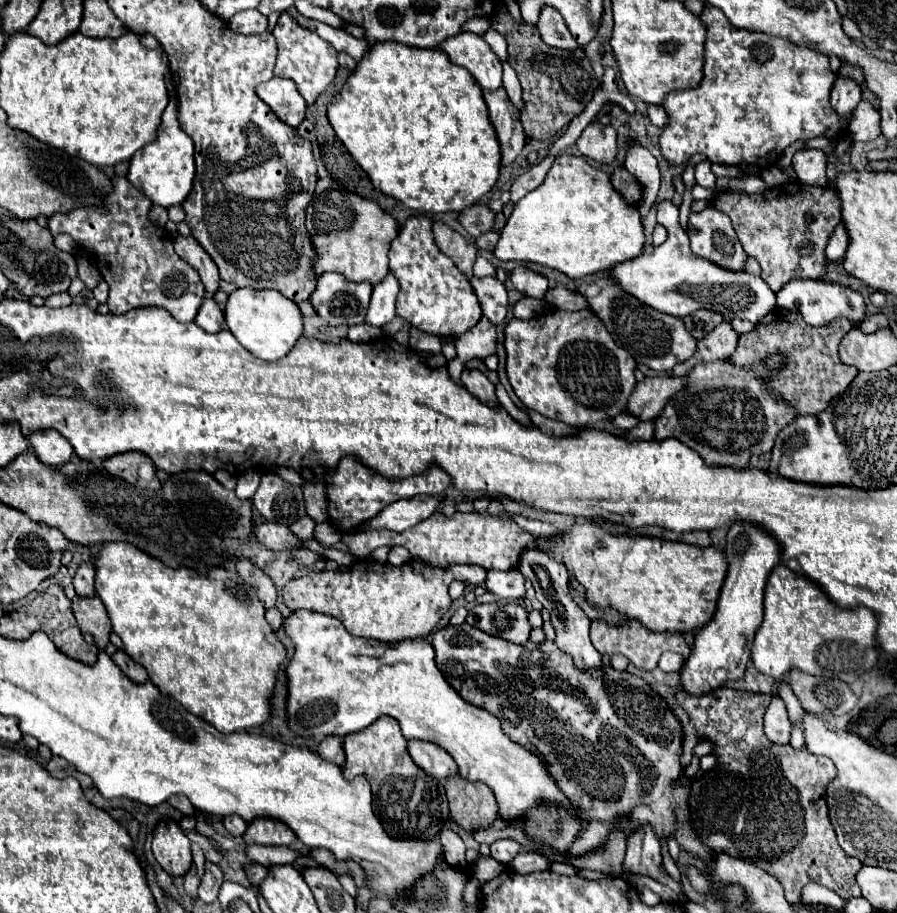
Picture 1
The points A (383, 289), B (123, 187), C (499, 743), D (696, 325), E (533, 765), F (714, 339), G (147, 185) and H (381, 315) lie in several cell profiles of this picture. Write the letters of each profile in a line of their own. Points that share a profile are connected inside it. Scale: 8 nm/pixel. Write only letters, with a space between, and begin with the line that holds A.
A H
B
C E
D
F
G

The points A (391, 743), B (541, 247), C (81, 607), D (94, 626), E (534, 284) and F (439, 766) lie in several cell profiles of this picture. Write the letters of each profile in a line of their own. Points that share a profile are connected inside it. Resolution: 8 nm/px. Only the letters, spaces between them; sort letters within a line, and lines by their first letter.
A
B
C D
E
F

